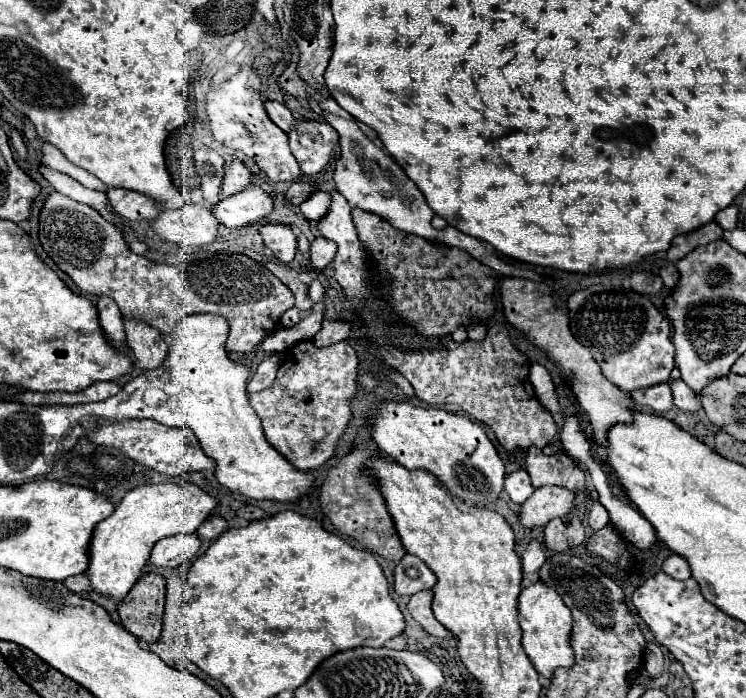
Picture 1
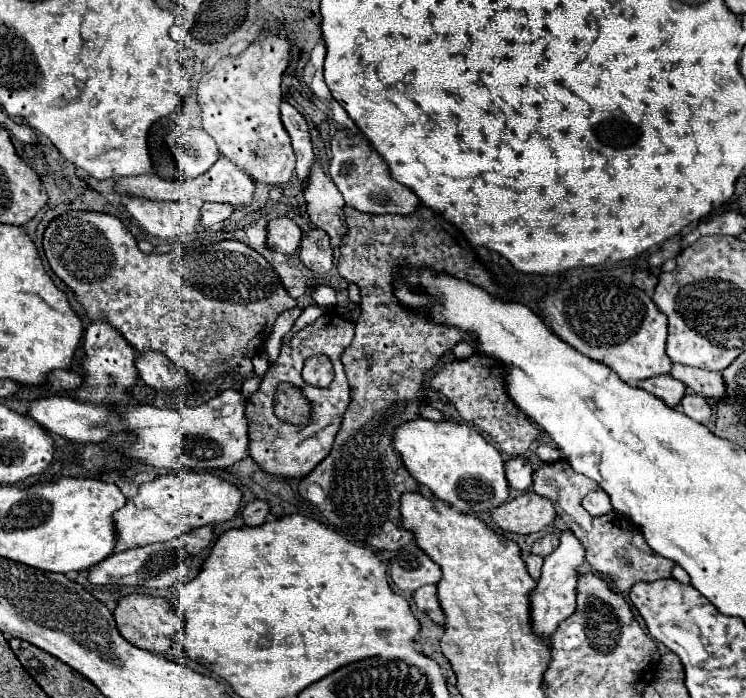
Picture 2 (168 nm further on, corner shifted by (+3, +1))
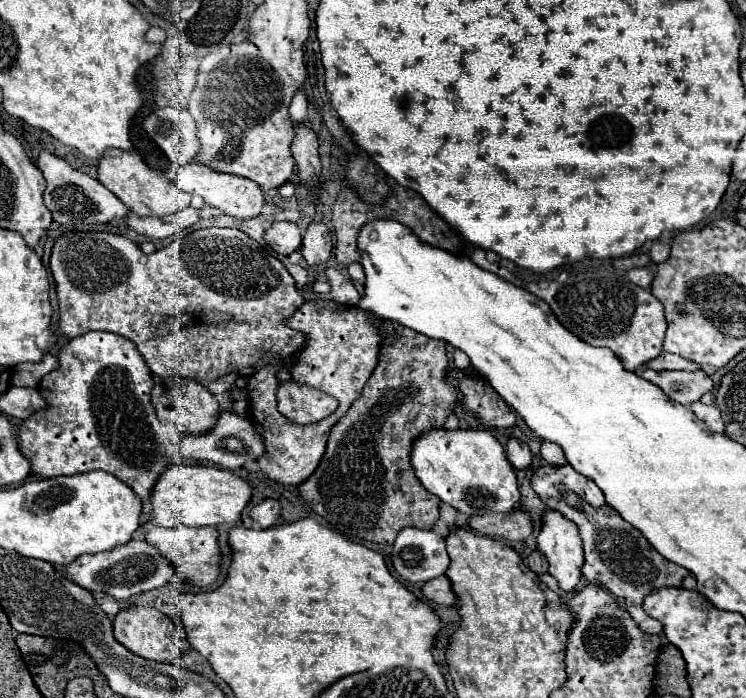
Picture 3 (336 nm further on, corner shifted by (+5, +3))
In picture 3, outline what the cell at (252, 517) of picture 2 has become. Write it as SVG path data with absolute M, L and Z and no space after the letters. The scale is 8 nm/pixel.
M265 498L261 504L257 504L255 508L251 508L249 516L255 522L255 526L259 526L259 528L271 528L275 524L275 520L279 518L279 510L281 510L281 506L279 506L277 500Z

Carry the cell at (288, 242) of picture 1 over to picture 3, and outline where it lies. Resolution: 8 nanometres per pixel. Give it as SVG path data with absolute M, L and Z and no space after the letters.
M275 222L265 232L265 242L283 256L289 256L291 252L299 250L301 246L301 230L293 222Z

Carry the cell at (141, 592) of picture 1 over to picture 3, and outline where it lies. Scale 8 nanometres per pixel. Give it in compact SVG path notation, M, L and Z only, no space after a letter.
M129 606L121 610L113 620L113 630L115 630L115 638L137 656L143 656L147 660L157 660L157 662L171 662L173 658L177 658L177 646L171 636L175 624L169 616L165 616L163 612L151 606Z

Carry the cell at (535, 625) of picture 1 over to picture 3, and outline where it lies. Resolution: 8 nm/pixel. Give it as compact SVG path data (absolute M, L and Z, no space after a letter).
M547 510L543 516L541 534L537 536L537 550L547 558L547 562L549 562L547 572L559 582L559 588L563 590L561 600L567 600L575 592L575 588L581 580L581 566L583 566L583 546L581 546L577 526L573 522L569 522L563 514Z

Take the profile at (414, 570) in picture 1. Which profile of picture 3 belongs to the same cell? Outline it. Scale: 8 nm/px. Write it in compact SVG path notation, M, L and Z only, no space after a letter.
M405 528L397 534L391 562L399 578L405 582L427 582L445 574L449 556L445 552L445 538L433 530Z

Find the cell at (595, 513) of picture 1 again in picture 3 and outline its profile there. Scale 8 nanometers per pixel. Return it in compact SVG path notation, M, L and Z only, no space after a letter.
M589 480L587 486L585 486L585 502L591 504L591 506L603 506L603 504L605 504L605 498L603 498L601 490L599 490L597 484L591 482L591 480Z

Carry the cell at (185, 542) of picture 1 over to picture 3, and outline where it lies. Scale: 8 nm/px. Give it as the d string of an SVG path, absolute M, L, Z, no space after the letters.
M131 540L123 546L117 546L109 552L99 552L99 554L83 554L77 558L77 562L69 564L67 574L73 582L83 586L89 592L105 592L117 600L127 600L135 594L155 590L165 586L173 574L175 568L169 558L165 558L153 544L145 540Z

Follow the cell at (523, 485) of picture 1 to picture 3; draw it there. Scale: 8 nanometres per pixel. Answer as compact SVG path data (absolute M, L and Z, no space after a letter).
M509 440L505 452L507 452L507 460L511 462L511 466L515 470L527 470L531 466L531 450L527 444L521 444L517 440Z

